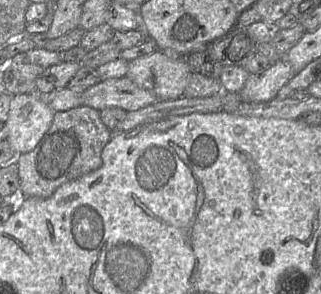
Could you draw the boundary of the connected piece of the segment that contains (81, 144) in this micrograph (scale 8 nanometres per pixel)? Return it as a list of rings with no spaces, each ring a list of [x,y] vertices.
[[[81,105],[56,112],[50,128],[36,147],[20,155],[18,197],[22,200],[48,198],[63,184],[99,169],[102,151],[112,136],[113,132],[102,122],[97,109]]]

